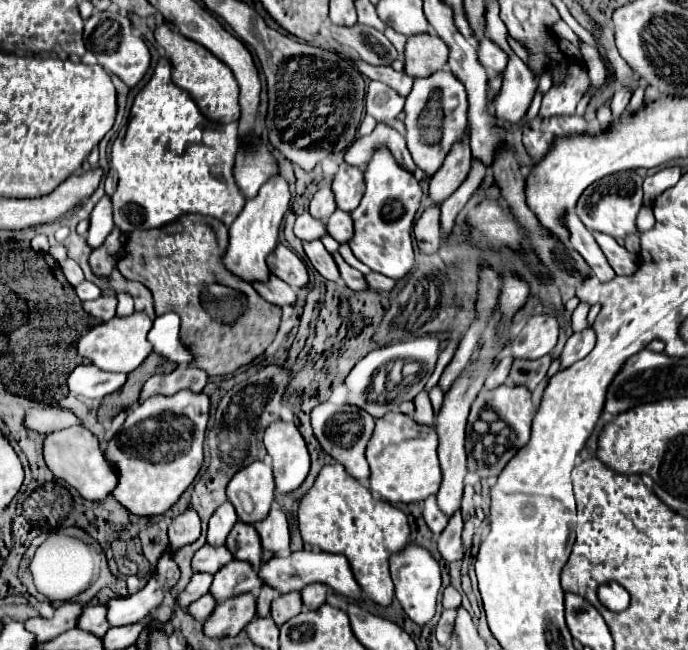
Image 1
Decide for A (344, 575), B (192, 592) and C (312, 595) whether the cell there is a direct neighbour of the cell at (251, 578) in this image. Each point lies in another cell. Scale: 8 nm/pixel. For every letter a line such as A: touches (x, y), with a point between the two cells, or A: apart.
A: touches (260, 576)
B: touches (211, 583)
C: apart

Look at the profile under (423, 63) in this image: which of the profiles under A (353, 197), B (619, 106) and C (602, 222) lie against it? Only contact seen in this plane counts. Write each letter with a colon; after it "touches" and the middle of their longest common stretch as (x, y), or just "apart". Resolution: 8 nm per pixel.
A: apart
B: apart
C: apart

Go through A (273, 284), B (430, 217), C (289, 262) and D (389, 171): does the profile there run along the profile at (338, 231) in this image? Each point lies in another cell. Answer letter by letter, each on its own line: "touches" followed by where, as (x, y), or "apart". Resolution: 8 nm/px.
A: apart
B: apart
C: apart
D: touches (353, 226)

